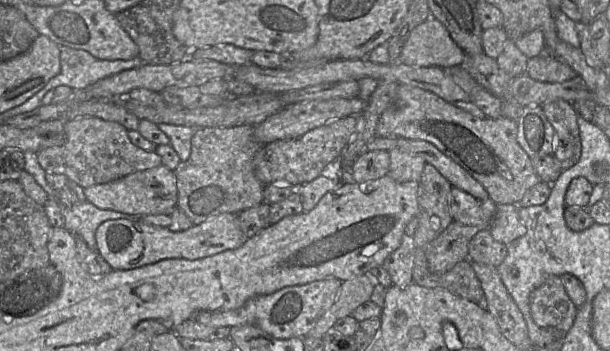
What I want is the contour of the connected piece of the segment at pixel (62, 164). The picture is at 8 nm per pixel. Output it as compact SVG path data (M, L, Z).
M96 117L77 118L65 123L65 132L66 143L42 149L37 153L37 160L46 173L63 174L83 188L163 165L157 153L135 146L130 141L128 130L117 122Z

